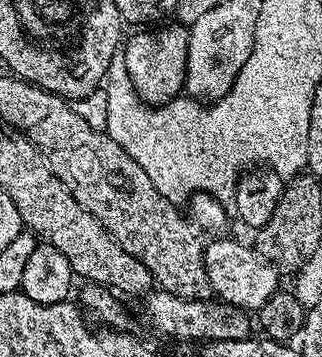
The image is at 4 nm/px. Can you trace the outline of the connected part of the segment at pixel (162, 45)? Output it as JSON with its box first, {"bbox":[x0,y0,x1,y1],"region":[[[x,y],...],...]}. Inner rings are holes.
{"bbox":[121,22,189,106],"region":[[[177,22],[167,28],[138,30],[130,41],[124,44],[121,53],[136,94],[147,106],[161,106],[170,103],[185,89],[186,67],[188,66],[189,31]],[[154,31],[155,32],[150,32]],[[179,91],[179,92],[178,92]]]}

